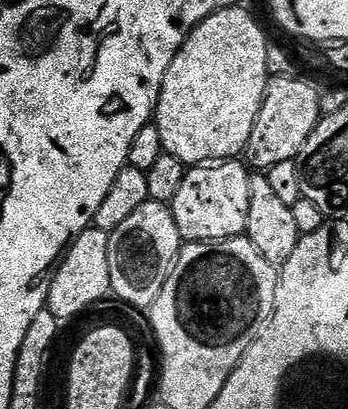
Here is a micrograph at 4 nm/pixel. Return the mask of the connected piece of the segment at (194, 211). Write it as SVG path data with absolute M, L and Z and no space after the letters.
M233 158L188 168L182 187L170 205L181 241L207 242L245 235L246 214L250 214L250 172L240 162Z

